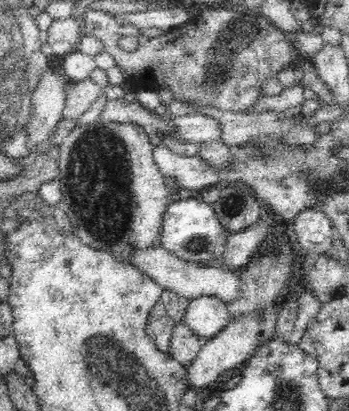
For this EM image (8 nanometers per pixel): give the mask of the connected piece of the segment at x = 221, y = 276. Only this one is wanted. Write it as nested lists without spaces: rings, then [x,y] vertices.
[[[130,246],[126,250],[125,262],[152,278],[164,292],[174,292],[188,300],[199,296],[217,296],[228,304],[241,294],[241,280],[238,278],[238,272],[224,271],[214,266],[202,266],[200,263],[181,260],[161,247],[135,249],[135,246]]]

